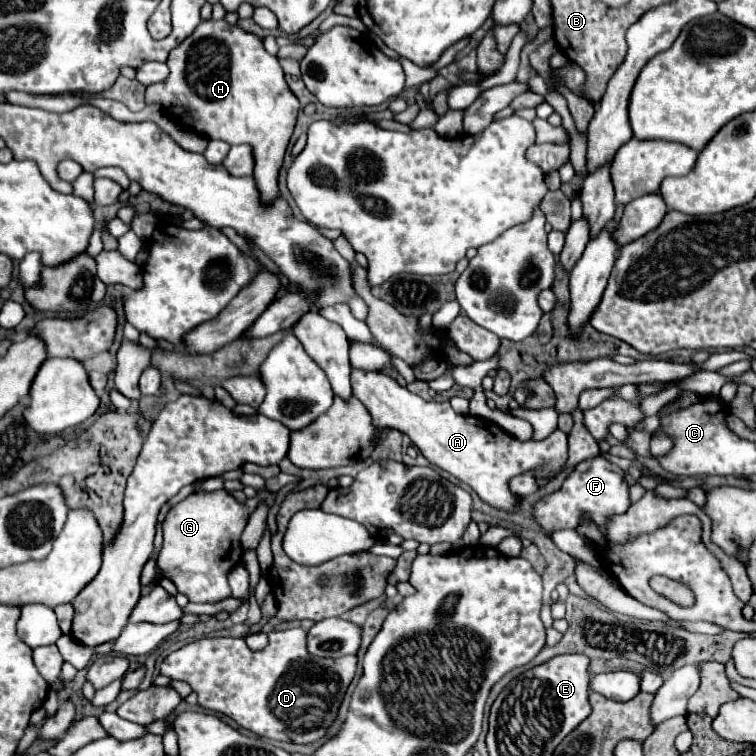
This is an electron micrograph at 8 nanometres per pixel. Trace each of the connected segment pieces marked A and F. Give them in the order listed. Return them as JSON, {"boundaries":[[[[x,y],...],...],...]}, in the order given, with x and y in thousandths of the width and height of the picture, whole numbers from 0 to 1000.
{"boundaries":[[[[468,488],[466,515],[468,525],[474,525],[492,549],[492,560],[497,565],[495,586],[500,586],[500,570],[511,565],[537,573],[571,615],[606,631],[611,639],[622,642],[638,663],[659,673],[677,676],[683,668],[683,655],[675,652],[672,634],[693,623],[706,623],[709,631],[735,628],[751,604],[749,573],[741,567],[717,583],[685,583],[653,557],[627,549],[606,549],[593,530],[561,530],[537,512],[529,512],[519,499],[500,491],[484,493]]],[[[798,603],[780,604],[765,612],[757,626],[746,634],[743,644],[706,665],[706,689],[722,702],[733,705],[738,700],[762,700],[770,684],[778,684],[794,702],[802,708],[802,694],[807,684],[828,679],[833,671],[833,652],[831,639],[825,636],[825,626],[813,614]]]]}

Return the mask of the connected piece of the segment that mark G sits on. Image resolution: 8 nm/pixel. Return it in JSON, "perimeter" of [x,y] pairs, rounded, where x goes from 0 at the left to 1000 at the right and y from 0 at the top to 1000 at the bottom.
{"perimeter":[[[302,649],[283,652],[254,652],[235,668],[225,673],[217,700],[217,718],[209,734],[209,753],[220,766],[225,766],[235,784],[246,787],[254,798],[283,798],[304,790],[302,758],[320,742],[317,708],[344,665],[357,673],[362,668],[365,652],[341,649],[339,657],[323,665],[312,663]]]}

